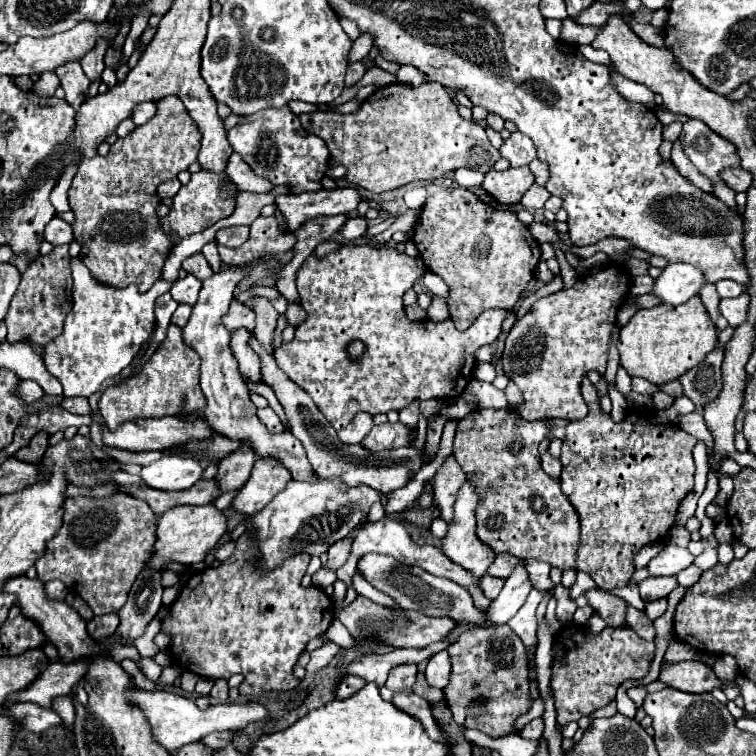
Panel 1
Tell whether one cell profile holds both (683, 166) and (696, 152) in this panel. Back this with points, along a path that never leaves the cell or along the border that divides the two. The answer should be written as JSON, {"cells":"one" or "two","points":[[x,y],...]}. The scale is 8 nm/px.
{"cells":"two","points":[[679,138],[683,152],[689,158],[690,163],[693,164],[694,169],[698,170],[698,175],[703,175],[706,181],[710,183],[712,193]]}

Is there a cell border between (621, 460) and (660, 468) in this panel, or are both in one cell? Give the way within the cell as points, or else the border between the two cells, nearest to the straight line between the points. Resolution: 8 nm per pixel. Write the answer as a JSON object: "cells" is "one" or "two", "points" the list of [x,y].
{"cells":"one","points":[[625,471],[650,469]]}

